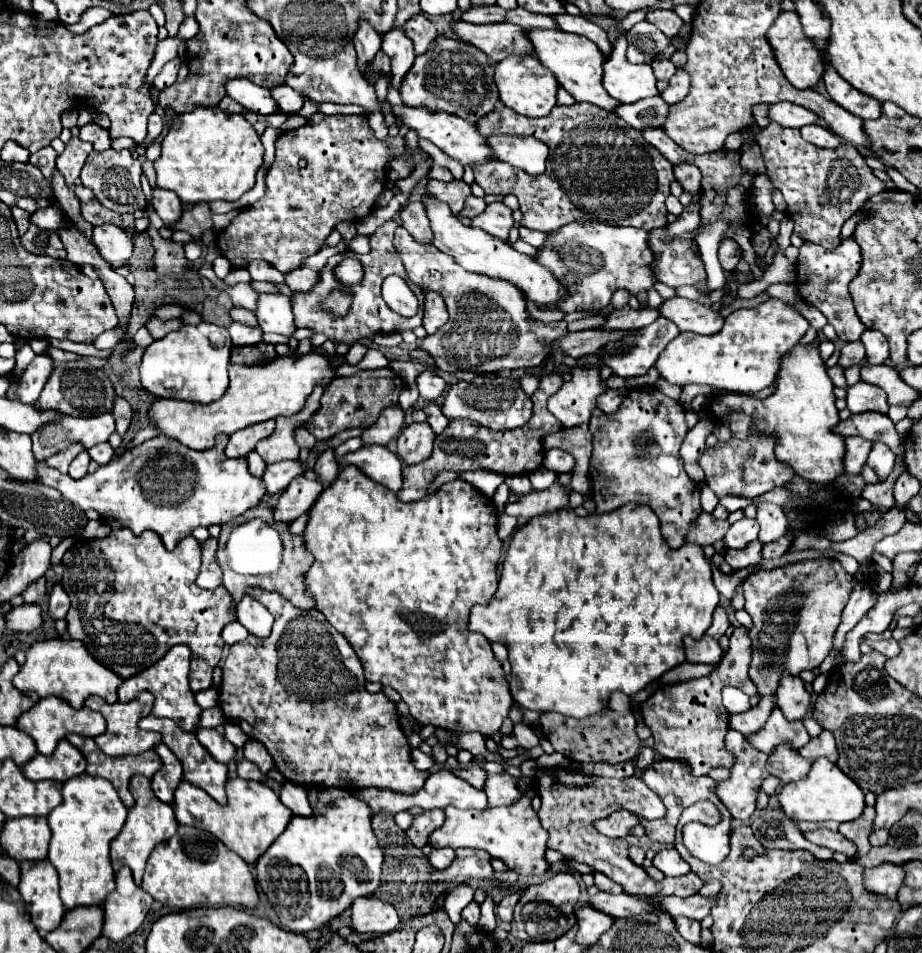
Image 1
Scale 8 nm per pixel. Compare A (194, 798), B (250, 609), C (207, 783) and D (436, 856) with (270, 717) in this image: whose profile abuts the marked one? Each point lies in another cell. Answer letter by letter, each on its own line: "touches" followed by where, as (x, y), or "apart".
A: apart
B: touches (268, 611)
C: apart
D: apart

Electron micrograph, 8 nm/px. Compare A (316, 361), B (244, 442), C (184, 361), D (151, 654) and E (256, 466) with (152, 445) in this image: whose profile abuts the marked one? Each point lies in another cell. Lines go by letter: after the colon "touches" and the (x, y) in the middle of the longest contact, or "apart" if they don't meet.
A: touches (189, 445)
B: touches (227, 455)
C: apart
D: touches (156, 533)
E: touches (250, 470)

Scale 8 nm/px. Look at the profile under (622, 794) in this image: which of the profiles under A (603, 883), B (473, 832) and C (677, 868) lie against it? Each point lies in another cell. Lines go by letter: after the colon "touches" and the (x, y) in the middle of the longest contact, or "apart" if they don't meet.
A: touches (610, 879)
B: touches (544, 829)
C: touches (677, 875)

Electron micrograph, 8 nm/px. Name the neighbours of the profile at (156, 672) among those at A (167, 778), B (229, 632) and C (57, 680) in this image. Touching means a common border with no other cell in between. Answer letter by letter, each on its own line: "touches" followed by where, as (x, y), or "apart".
A: apart
B: apart
C: touches (117, 689)

